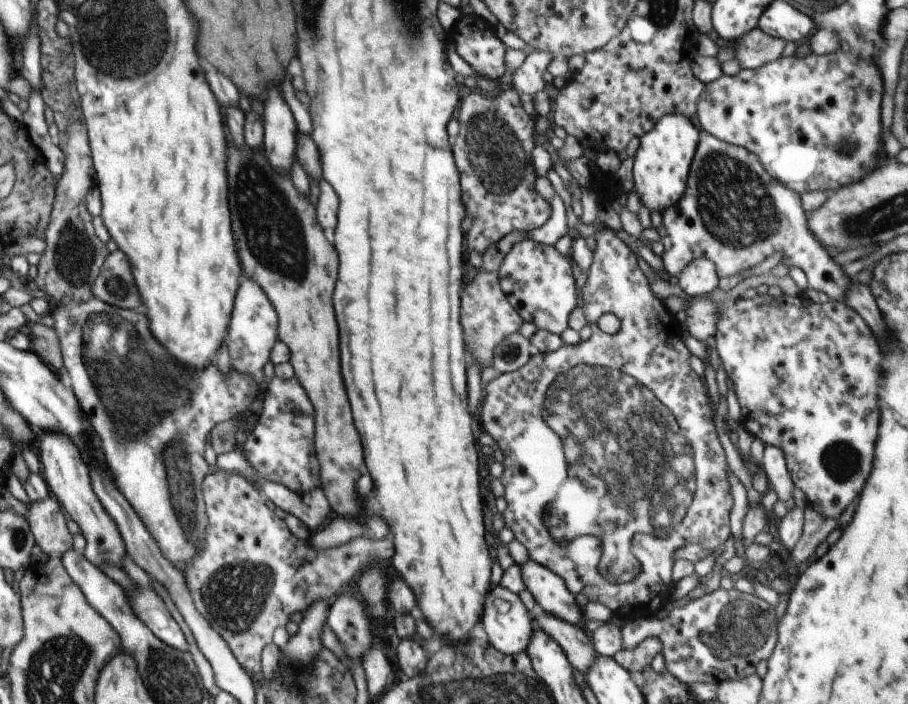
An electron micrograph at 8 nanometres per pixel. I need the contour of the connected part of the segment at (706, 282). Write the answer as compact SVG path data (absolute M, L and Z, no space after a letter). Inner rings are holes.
M706 257L689 262L677 278L681 294L690 299L695 295L708 295L718 287L719 280L714 262Z

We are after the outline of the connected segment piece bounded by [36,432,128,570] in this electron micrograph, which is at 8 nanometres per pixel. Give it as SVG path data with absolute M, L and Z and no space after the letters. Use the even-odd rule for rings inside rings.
M38 432L36 440L40 440L39 460L42 466L42 474L49 486L50 494L56 497L63 507L68 518L74 520L80 527L81 534L86 539L84 556L95 565L103 565L108 562L121 570L122 559L126 554L126 540L118 530L118 525L104 508L100 498L93 488L90 476L90 466L85 463L73 440L62 433Z

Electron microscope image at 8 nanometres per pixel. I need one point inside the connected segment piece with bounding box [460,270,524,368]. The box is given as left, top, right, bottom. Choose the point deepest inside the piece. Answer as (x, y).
(487, 317)

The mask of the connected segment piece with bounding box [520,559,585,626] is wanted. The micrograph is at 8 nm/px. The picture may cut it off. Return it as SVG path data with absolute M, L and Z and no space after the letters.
M532 559L526 561L520 567L526 589L532 593L536 602L542 606L546 613L552 616L556 615L560 620L566 621L571 625L583 625L583 621L585 621L583 608L578 606L575 594L568 590L563 578L560 578L560 576L552 572L548 567L542 566Z

